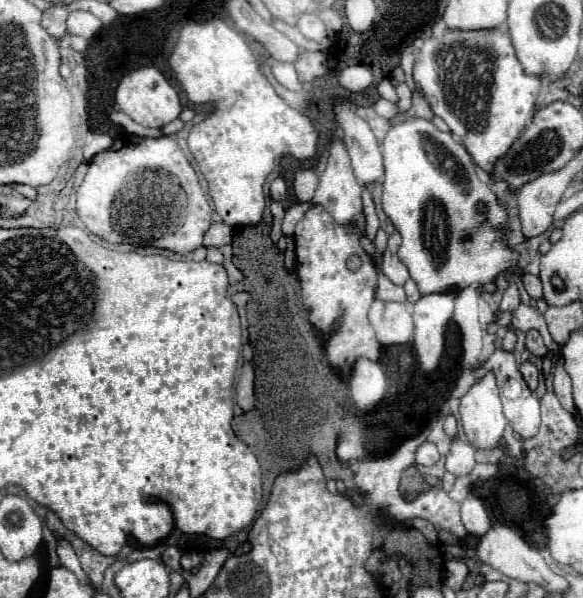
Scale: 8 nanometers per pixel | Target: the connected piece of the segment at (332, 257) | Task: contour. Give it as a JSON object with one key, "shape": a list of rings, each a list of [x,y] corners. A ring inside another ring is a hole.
{"shape":[[[312,206],[306,216],[296,224],[296,272],[302,288],[302,302],[310,308],[310,322],[322,334],[330,334],[326,348],[326,358],[330,364],[346,378],[356,358],[366,356],[378,360],[382,346],[378,344],[374,330],[368,322],[368,310],[374,302],[376,292],[376,266],[372,258],[360,246],[360,236],[354,226],[340,226],[322,206]],[[352,256],[360,258],[360,268],[350,270],[348,260]],[[342,314],[342,328],[332,330],[334,320]]]}

